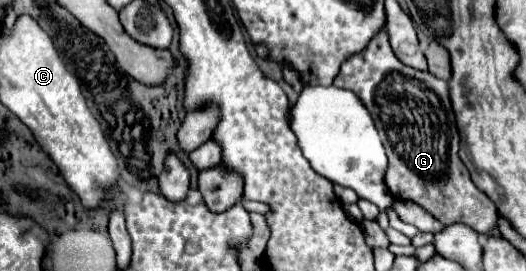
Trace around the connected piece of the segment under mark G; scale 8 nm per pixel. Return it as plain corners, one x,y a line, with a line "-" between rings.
383,32
371,40
367,50
351,56
341,66
333,84
359,94
359,100
371,110
369,114
375,120
375,128
389,158
387,188
397,200
419,204
445,226
461,222
477,234
491,234
497,230
499,214
495,204
477,190
469,170
459,158
461,138
445,80
403,66
389,46
387,32

